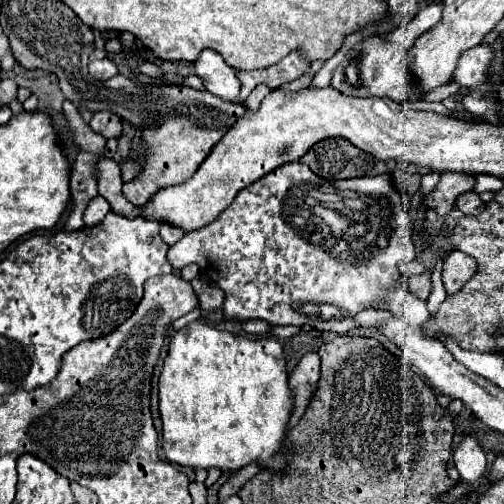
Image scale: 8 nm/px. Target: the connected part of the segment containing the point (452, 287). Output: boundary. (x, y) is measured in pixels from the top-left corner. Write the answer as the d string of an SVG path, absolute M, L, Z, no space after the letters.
M451 251L443 263L443 285L447 289L447 295L461 291L463 285L475 273L477 273L477 263L473 257L469 257L461 251Z

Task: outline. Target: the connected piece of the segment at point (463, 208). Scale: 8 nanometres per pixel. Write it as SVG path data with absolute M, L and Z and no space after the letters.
M467 191L461 193L455 201L455 207L463 213L463 215L481 215L485 209L485 203L479 199L479 195L475 191Z

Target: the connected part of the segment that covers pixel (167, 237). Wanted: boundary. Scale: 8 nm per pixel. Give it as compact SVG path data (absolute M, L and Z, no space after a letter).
M161 225L161 227L163 227L163 241L167 245L177 243L185 235L185 231L181 231L181 229L175 229L175 227L169 227L169 225Z

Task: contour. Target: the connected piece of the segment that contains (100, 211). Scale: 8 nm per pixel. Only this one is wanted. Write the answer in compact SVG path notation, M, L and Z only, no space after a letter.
M97 195L95 199L89 201L89 205L87 205L85 213L83 213L83 225L85 225L85 227L95 227L97 223L101 223L101 221L105 219L105 215L107 215L109 211L111 211L109 203L107 203L101 195Z

